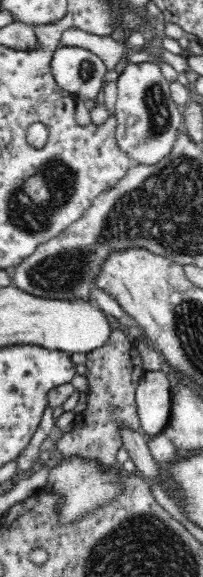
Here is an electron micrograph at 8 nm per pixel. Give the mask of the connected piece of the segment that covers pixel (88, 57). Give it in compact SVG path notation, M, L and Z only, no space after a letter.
M59 47L51 70L55 82L76 98L93 102L105 82L105 63L91 51L79 47Z

